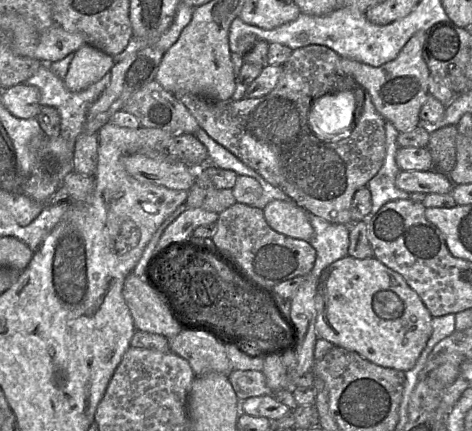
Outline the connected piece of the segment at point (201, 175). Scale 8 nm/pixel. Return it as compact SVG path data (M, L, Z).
M206 166L197 170L197 177L188 190L188 208L200 208L220 214L236 203L232 189L219 189L206 174Z

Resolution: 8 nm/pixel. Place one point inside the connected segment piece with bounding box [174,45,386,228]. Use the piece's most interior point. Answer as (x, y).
(271, 134)

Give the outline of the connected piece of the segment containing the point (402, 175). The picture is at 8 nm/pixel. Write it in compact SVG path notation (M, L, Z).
M400 171L395 179L398 189L408 193L449 194L453 188L449 176L430 171Z

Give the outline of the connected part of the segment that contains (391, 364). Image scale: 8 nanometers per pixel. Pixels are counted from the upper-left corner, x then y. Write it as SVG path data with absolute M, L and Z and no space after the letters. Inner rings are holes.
M349 255L327 268L320 277L315 296L318 337L361 355L370 362L404 373L411 370L432 334L432 315L405 279L375 257L356 259Z

